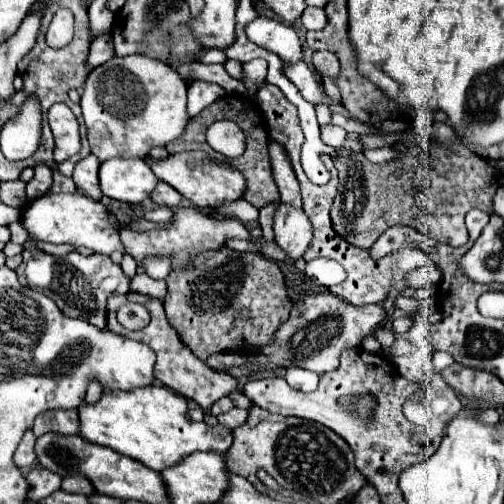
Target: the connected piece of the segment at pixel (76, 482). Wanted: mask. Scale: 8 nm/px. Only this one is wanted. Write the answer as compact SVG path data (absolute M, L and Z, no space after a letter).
M71 475L71 477L65 477L63 483L61 483L61 491L65 493L81 493L81 495L91 495L93 493L93 487L89 485L89 481L81 475Z

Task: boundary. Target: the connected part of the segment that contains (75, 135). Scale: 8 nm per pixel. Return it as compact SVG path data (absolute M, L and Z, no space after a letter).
M55 103L49 113L49 125L55 135L55 161L61 163L81 149L81 135L77 117L65 103Z

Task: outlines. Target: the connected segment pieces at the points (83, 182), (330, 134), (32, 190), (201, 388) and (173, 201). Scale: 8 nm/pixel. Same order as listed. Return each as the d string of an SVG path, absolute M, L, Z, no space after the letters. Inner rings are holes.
M89 155L85 159L81 159L77 165L75 165L75 171L73 171L73 181L77 187L85 189L89 197L93 199L101 199L101 189L99 189L99 165L101 161L95 157L95 155Z
M323 125L321 127L321 141L323 143L337 143L337 147L343 145L347 133L343 127L335 127L335 125Z
M43 164L36 165L34 167L34 176L27 183L27 197L34 199L35 197L47 192L50 189L52 182L52 170Z
M127 293L127 295L115 295L115 297L109 297L109 317L107 317L107 329L117 333L117 335L123 335L123 337L129 337L129 339L135 339L135 341L143 341L147 345L151 345L151 349L157 353L157 363L155 363L155 379L159 379L163 385L171 387L175 393L195 401L203 413L205 413L205 423L207 425L215 425L217 419L211 415L211 405L219 399L219 397L225 397L227 393L235 391L237 389L237 379L229 373L219 373L215 369L211 369L205 361L201 361L199 357L195 357L179 339L177 331L169 325L167 321L167 315L165 315L165 309L163 309L163 303L159 299L153 299L149 295L139 295L139 293ZM127 301L133 301L133 303L139 303L143 307L149 309L151 313L151 321L147 327L139 329L139 331L129 331L125 329L119 321L117 321L117 311L121 305L125 305Z
M159 181L159 185L155 187L155 191L151 193L151 199L157 203L157 205L165 205L165 207L177 207L183 199L183 195L179 191L175 191L171 185Z

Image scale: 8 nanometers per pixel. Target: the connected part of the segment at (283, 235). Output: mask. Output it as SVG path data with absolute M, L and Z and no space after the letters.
M279 203L273 217L273 233L275 243L285 251L291 261L303 257L309 241L311 241L311 223L301 209L293 209L291 205Z

